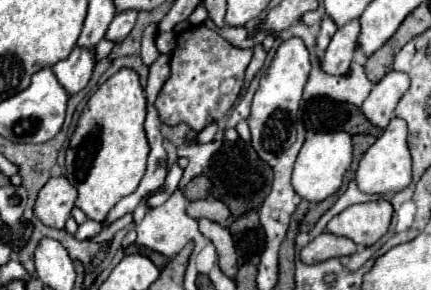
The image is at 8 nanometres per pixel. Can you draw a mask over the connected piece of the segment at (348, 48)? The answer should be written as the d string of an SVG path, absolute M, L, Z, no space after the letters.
M352 19L348 25L338 27L334 39L330 41L324 57L322 69L330 75L344 75L350 67L350 61L366 64L367 57L358 47L358 33L360 33L360 19Z

